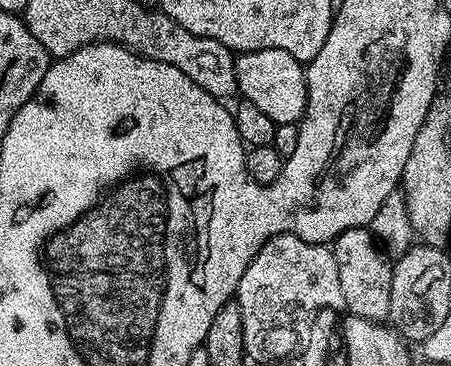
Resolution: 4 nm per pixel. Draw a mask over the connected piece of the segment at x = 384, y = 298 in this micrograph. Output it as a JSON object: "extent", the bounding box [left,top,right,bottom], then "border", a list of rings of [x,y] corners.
{"extent":[332,227,394,322],"border":[[[366,227],[349,229],[336,238],[332,248],[336,271],[340,271],[340,291],[344,295],[345,312],[369,321],[385,322],[390,316],[394,266],[391,258],[380,248],[374,234]]]}

